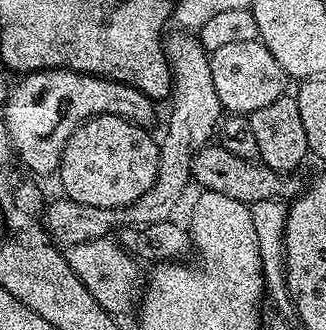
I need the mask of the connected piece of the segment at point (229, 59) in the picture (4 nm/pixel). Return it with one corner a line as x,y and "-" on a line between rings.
259,39
231,43
214,49
208,56
210,61
210,77
214,77
214,93
218,93
218,101
225,112
233,115
250,116
265,105
278,101
286,93
284,87
290,83
282,65
274,61
274,53
266,49

